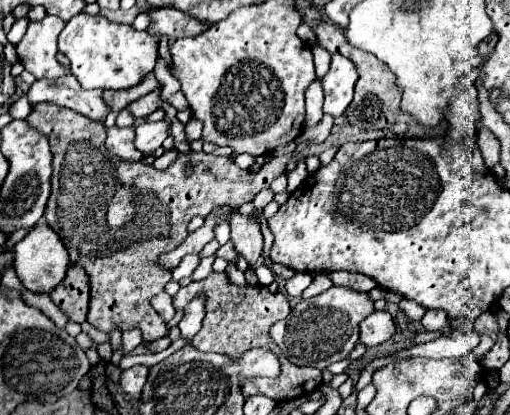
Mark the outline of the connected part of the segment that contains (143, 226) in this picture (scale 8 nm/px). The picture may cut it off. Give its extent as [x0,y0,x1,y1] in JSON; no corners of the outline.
[27,103,291,343]

